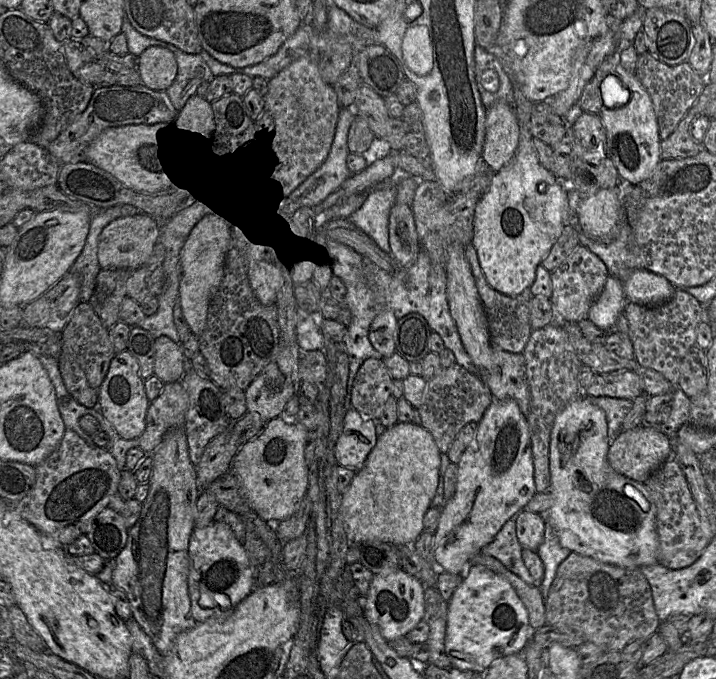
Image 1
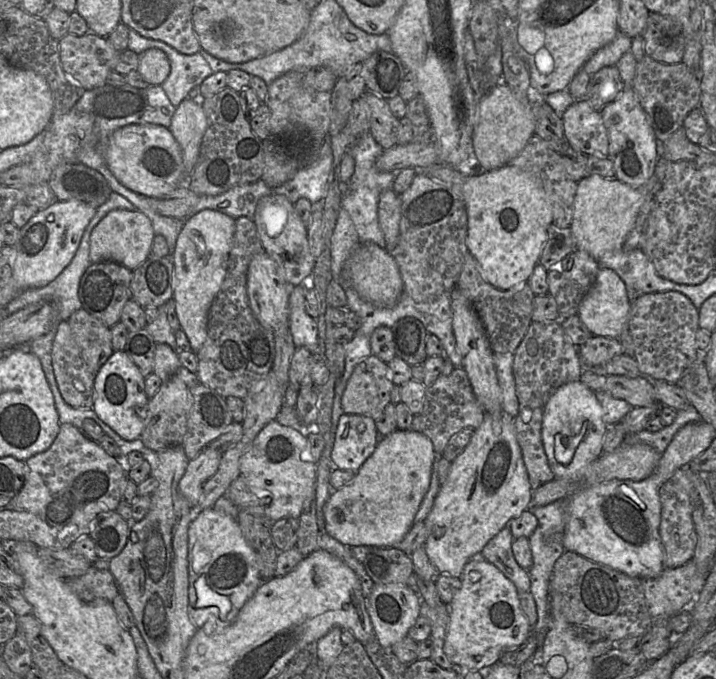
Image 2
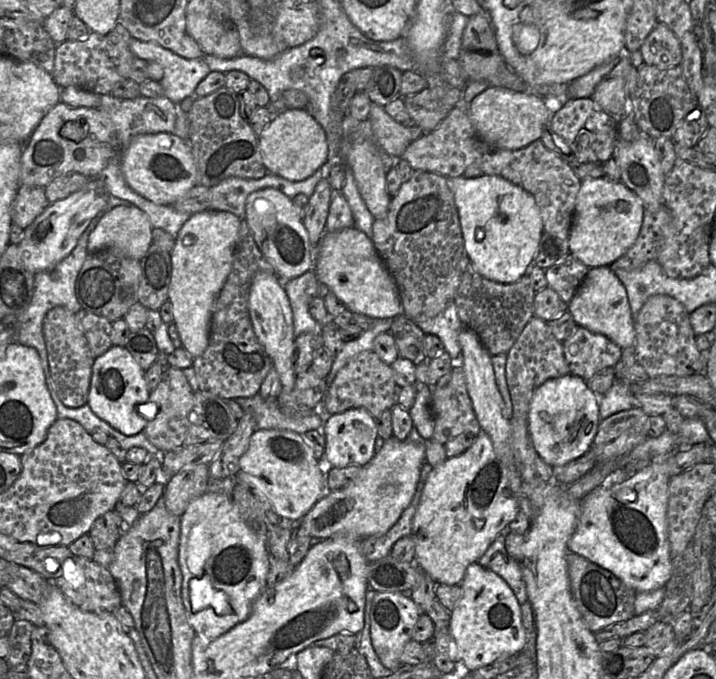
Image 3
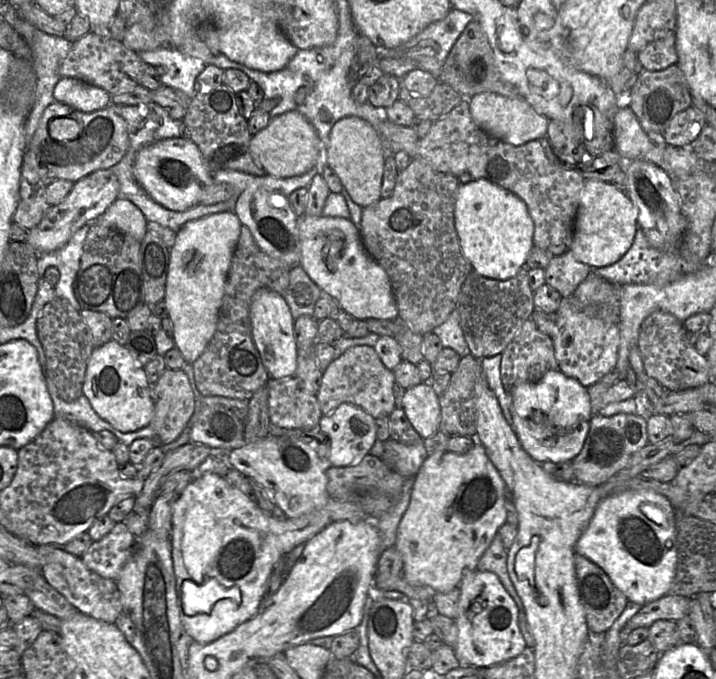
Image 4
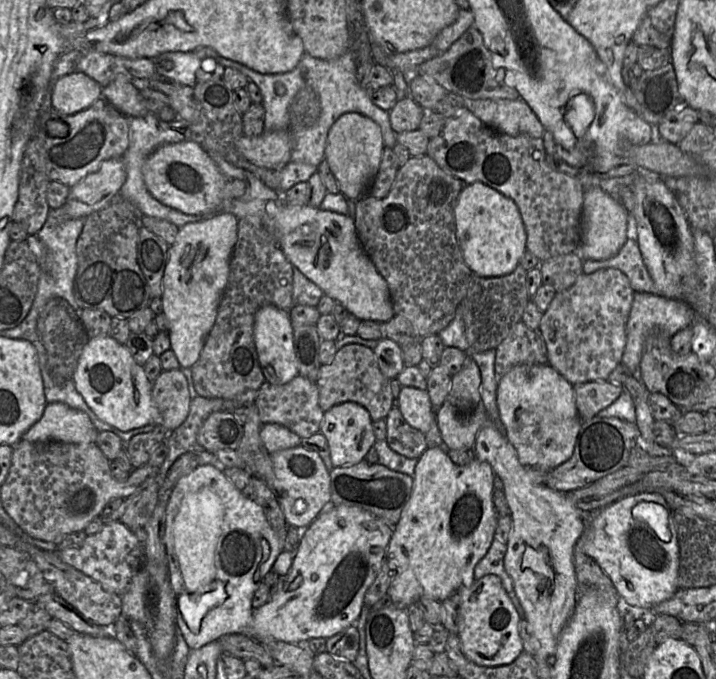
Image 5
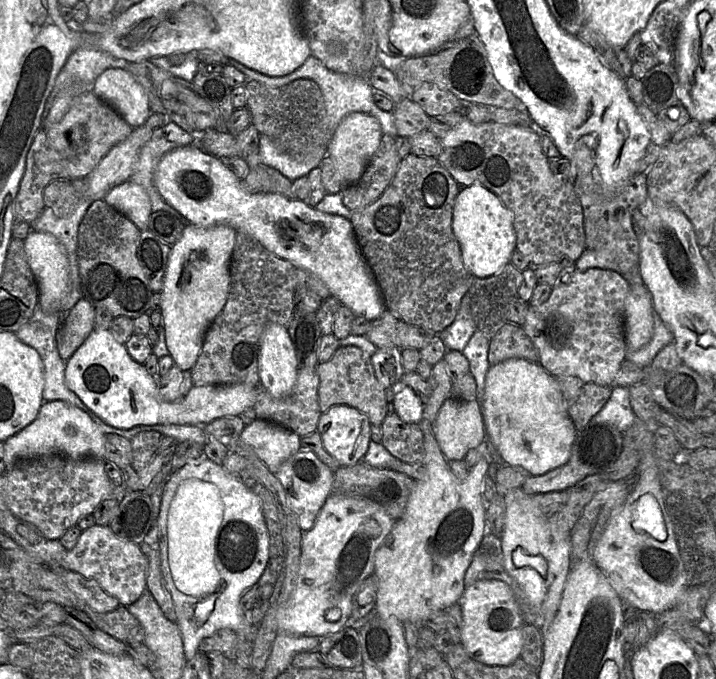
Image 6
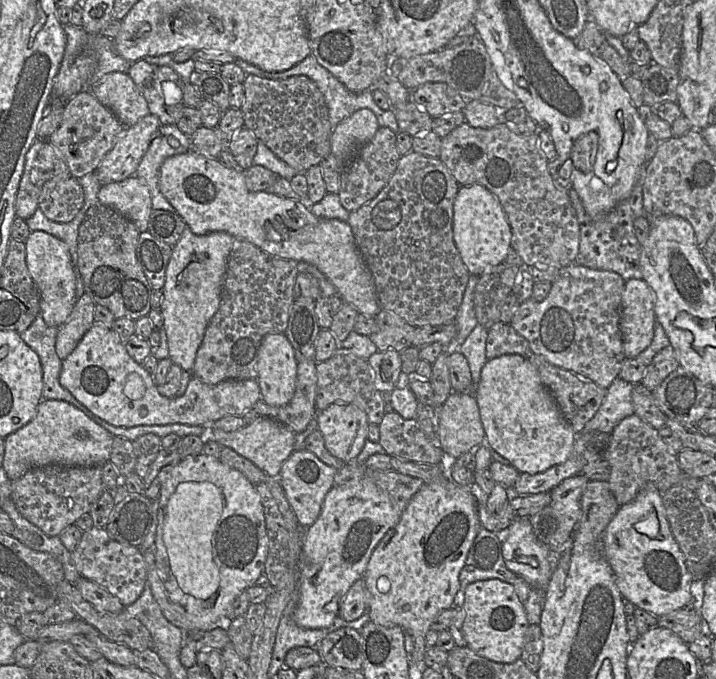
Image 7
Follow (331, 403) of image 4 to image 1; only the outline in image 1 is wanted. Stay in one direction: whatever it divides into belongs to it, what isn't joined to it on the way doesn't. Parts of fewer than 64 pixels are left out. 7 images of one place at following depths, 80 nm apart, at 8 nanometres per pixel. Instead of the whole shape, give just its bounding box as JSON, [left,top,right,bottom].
[351,358,393,420]

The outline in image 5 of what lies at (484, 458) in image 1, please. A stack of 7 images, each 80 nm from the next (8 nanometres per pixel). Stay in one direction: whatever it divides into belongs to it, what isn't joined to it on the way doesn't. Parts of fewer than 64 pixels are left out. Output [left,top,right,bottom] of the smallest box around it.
[385,445,498,609]

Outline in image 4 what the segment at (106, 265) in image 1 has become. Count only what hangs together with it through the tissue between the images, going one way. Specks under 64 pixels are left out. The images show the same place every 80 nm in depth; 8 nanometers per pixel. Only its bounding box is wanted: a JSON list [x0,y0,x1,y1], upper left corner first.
[97,197,148,242]

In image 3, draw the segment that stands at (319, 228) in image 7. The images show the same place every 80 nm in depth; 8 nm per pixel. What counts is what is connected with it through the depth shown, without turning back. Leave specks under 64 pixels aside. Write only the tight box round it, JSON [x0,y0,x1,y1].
[122,132,403,319]

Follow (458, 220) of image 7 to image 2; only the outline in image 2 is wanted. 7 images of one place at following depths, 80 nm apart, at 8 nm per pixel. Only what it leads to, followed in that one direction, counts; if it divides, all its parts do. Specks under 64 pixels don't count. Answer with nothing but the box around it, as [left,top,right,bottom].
[414,164,553,290]

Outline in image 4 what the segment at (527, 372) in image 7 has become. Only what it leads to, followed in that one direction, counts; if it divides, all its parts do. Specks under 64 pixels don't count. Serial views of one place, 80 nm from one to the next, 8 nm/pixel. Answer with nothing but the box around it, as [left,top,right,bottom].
[511,370,593,462]

